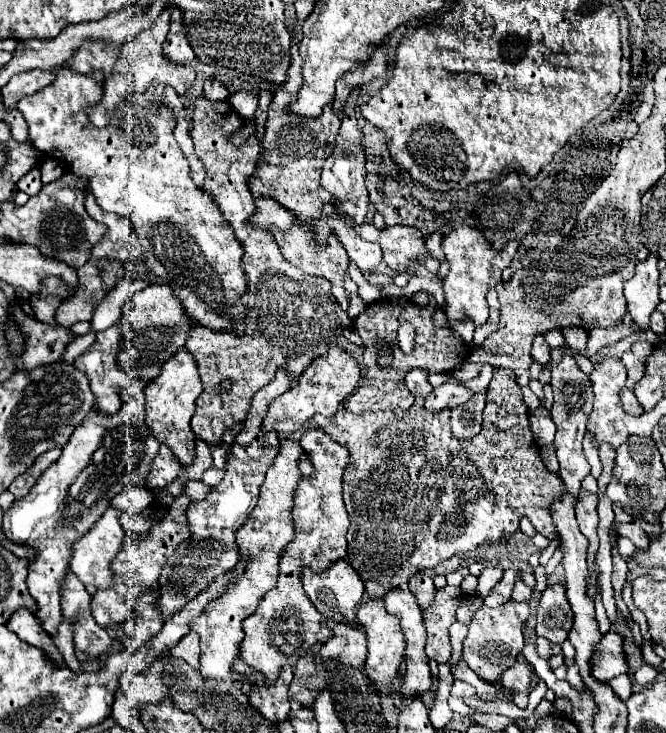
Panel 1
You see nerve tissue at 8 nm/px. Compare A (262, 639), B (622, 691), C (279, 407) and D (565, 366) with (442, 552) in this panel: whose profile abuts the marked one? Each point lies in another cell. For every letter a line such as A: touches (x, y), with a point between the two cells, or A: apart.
A: touches (341, 482)
B: apart
C: touches (328, 416)
D: touches (560, 478)

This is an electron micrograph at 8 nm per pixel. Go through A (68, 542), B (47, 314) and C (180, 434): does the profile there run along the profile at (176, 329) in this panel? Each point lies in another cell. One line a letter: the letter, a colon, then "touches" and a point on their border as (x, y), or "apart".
A: touches (120, 399)
B: apart
C: touches (165, 361)

